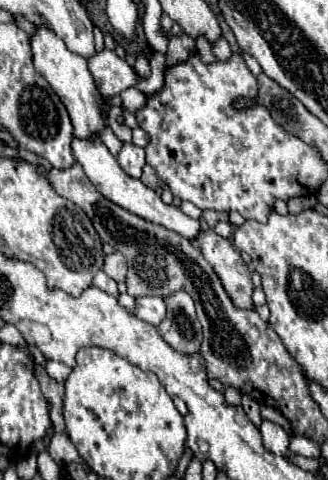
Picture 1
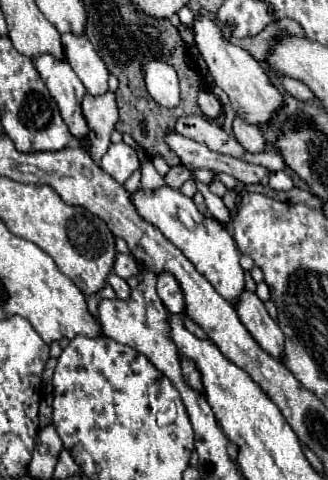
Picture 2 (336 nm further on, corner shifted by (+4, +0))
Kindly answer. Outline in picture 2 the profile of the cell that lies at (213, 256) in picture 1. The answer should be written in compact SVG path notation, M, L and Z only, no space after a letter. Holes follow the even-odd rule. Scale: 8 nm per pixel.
M242 291L234 303L234 309L236 309L238 317L242 319L244 327L258 341L258 345L272 357L280 359L284 335L282 335L278 323L274 319L270 319L264 303L256 297L256 293Z

